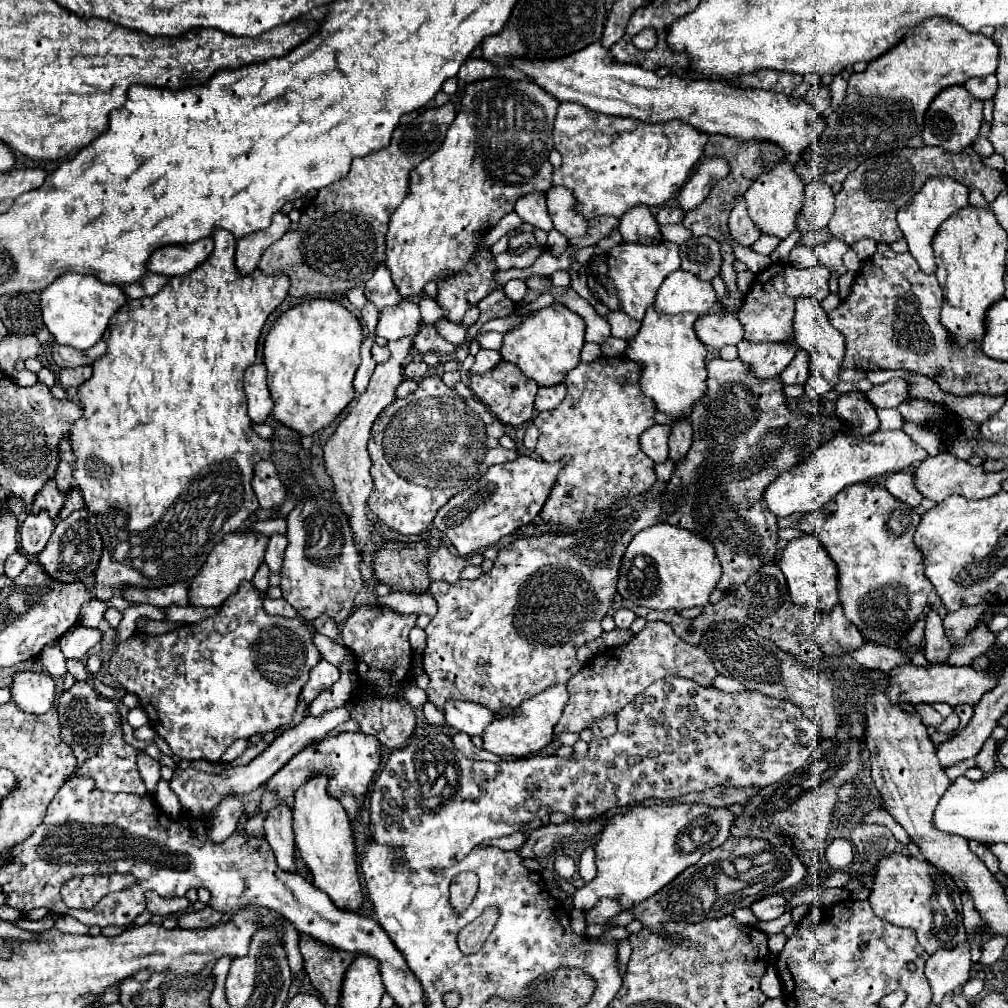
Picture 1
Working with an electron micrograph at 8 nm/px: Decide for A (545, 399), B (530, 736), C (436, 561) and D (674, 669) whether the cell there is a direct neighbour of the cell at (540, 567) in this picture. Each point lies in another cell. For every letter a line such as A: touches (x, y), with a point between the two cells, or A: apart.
A: apart
B: touches (540, 692)
C: touches (445, 580)
D: touches (574, 674)

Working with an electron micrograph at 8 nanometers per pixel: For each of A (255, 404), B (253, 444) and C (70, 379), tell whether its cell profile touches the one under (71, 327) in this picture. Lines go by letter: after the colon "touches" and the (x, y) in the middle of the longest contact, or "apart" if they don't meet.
A: apart
B: touches (112, 316)
C: apart

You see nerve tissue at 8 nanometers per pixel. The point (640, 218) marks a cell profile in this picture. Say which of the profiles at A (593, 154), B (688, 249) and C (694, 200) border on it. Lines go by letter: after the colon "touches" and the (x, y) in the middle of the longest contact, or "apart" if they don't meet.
A: touches (632, 206)
B: apart
C: apart

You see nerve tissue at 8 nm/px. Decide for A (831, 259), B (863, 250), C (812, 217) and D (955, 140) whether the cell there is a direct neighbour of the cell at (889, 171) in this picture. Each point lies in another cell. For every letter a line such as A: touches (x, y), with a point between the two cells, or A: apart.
A: touches (842, 239)
B: touches (865, 238)
C: touches (832, 212)
D: touches (947, 149)

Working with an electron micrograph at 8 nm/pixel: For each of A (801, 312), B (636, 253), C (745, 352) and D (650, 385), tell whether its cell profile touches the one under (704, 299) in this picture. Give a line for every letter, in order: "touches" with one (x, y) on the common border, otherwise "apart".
A: apart
B: touches (662, 282)
C: apart
D: touches (673, 314)

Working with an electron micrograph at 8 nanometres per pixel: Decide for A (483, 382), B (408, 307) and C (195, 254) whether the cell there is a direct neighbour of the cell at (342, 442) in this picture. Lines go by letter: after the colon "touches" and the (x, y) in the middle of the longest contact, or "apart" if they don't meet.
A: apart
B: touches (401, 337)
C: apart

